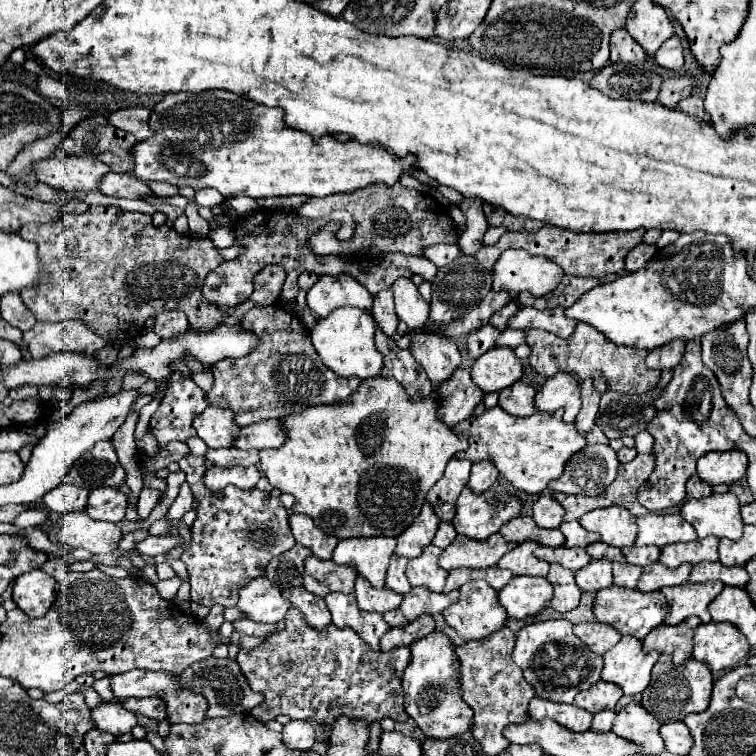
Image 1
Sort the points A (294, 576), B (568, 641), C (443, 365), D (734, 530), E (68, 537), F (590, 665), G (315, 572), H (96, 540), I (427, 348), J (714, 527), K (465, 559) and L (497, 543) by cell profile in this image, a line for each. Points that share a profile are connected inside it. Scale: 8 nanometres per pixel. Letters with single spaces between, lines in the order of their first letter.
A
B F
C I
D J
E H
G
K L

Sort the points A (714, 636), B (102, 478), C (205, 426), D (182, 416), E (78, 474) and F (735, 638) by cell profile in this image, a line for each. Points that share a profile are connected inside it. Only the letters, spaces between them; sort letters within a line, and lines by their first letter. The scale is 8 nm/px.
A F
B E
C
D

